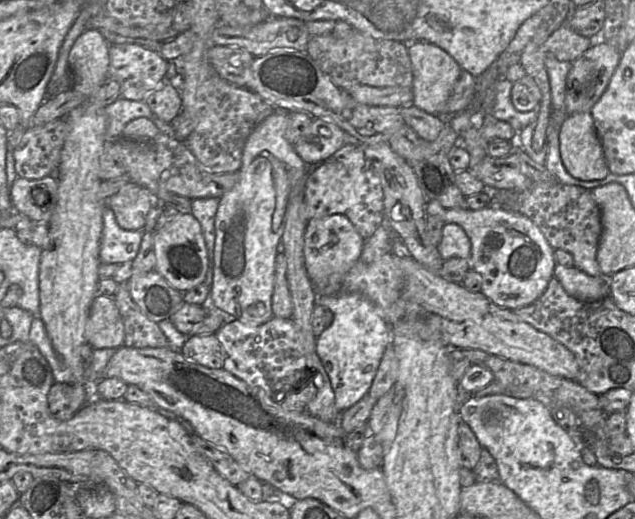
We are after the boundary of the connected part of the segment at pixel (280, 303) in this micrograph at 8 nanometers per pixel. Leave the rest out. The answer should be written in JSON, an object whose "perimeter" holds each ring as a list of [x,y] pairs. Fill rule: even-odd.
{"perimeter":[[[284,244],[277,247],[275,284],[272,296],[272,312],[275,317],[290,319],[293,314],[293,302],[287,280],[287,259]]]}

